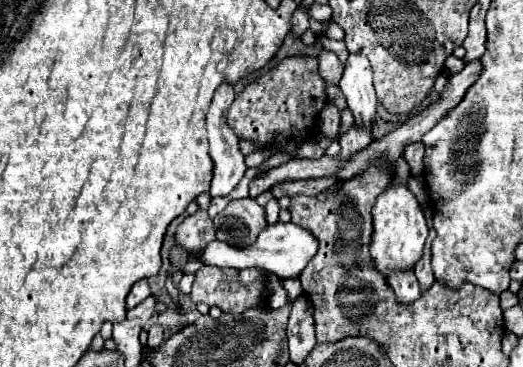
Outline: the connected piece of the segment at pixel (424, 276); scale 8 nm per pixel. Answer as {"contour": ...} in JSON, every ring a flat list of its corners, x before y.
{"contour":[[434,228,430,230,428,238,426,238,426,244,424,244,424,254,422,254,422,260,418,262,418,266,414,266,414,274,422,286,422,290,430,288,430,284,434,282,434,272,432,272,432,266,430,266,430,248,432,248,432,242,434,242]]}

